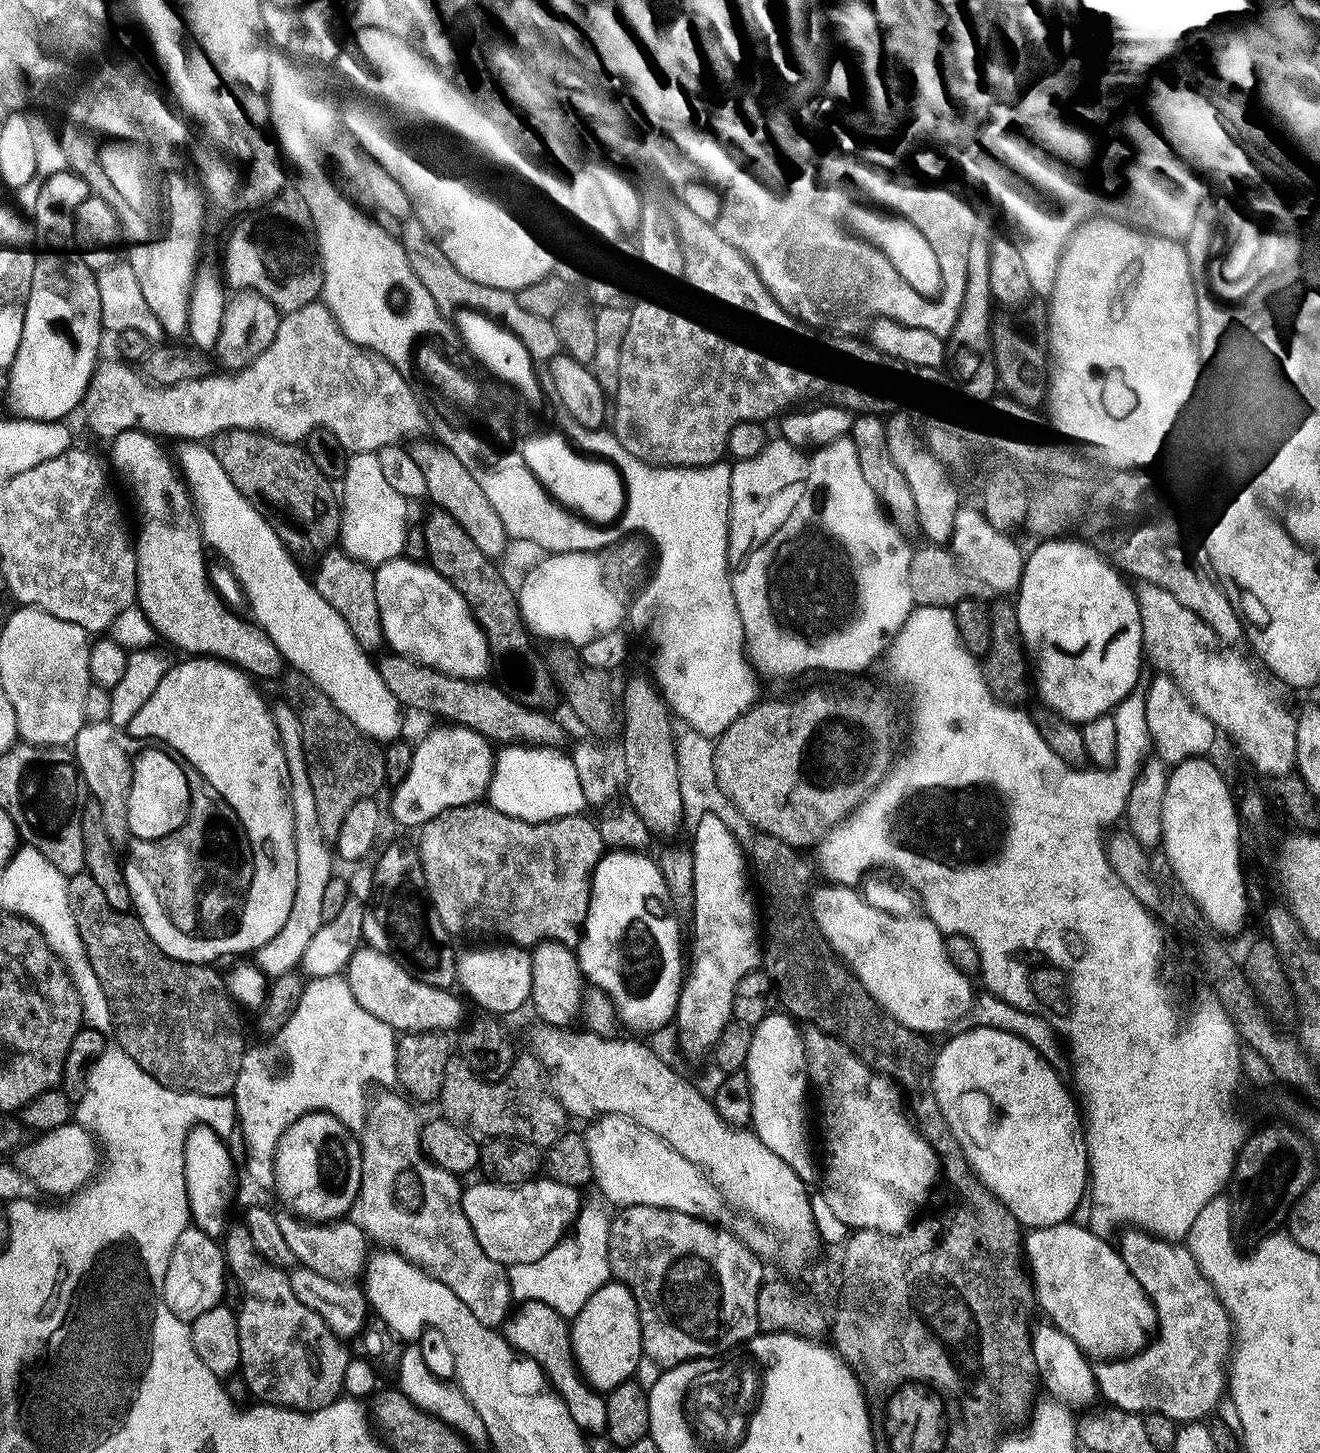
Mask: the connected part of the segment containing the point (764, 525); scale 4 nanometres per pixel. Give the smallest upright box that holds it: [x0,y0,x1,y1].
[728,438,914,676]

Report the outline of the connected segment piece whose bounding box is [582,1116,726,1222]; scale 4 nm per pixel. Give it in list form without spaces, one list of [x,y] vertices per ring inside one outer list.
[[[597,1116],[585,1128],[582,1135],[590,1152],[592,1179],[610,1203],[620,1208],[662,1206],[709,1222],[719,1221],[726,1209],[724,1197],[698,1166],[686,1162],[658,1134],[650,1134],[650,1130],[621,1116]]]

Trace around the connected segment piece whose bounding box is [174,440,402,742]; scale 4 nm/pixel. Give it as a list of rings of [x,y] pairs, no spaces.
[[[186,440],[175,446],[174,463],[198,509],[205,545],[211,551],[213,548],[236,575],[252,607],[251,619],[278,646],[285,665],[293,664],[303,679],[318,686],[365,736],[376,742],[397,739],[401,735],[402,705],[390,694],[386,682],[382,682],[379,667],[368,657],[371,655],[354,638],[350,626],[342,622],[342,614],[318,594],[306,572],[304,576],[303,570],[292,561],[293,553],[278,538],[273,521],[268,521],[259,512],[261,509],[230,482],[207,443]]]

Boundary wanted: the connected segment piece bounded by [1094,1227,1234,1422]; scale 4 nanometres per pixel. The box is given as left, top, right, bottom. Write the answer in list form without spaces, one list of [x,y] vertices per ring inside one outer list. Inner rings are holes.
[[[1129,1227],[1125,1232],[1128,1233],[1118,1243],[1118,1251],[1130,1274],[1134,1274],[1151,1300],[1158,1331],[1154,1339],[1139,1352],[1123,1358],[1108,1358],[1095,1365],[1094,1375],[1099,1395],[1105,1396],[1111,1407],[1121,1408],[1124,1412],[1157,1412],[1177,1422],[1203,1421],[1213,1415],[1211,1412],[1215,1410],[1216,1403],[1226,1396],[1226,1385],[1230,1380],[1230,1357],[1234,1347],[1232,1320],[1202,1270],[1198,1270],[1198,1262],[1194,1262],[1187,1246],[1180,1242],[1161,1240],[1151,1232],[1142,1232],[1138,1228]]]

